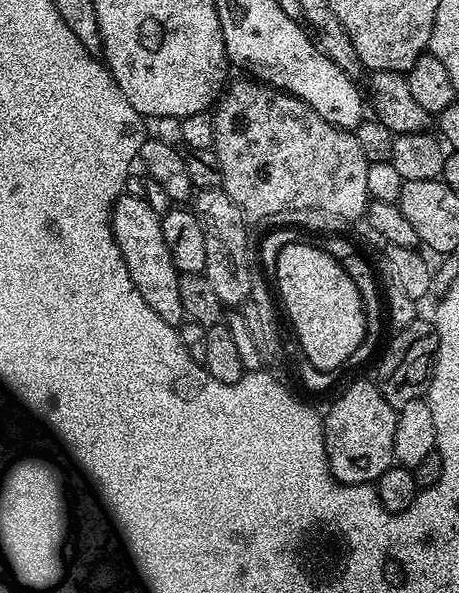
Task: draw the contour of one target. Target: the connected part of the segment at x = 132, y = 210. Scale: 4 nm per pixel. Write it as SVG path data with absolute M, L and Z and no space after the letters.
M123 195L111 207L110 217L112 235L142 300L146 300L146 304L150 304L150 308L154 308L162 320L179 327L186 318L182 308L182 295L178 292L181 273L174 268L174 260L170 260L170 248L166 248L166 240L162 237L161 215L155 214L146 199Z

